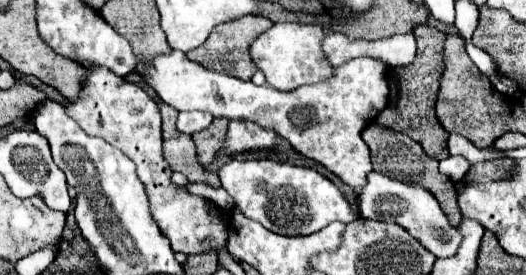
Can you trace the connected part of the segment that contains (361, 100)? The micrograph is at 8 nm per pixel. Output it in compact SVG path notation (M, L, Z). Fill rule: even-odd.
M170 50L144 62L140 76L176 110L208 110L216 118L252 120L274 130L300 154L320 162L354 190L360 190L372 172L370 152L360 134L388 104L386 66L376 58L354 58L338 66L332 78L300 86L292 92L278 92L268 84L256 86L228 74L206 70L180 50Z

